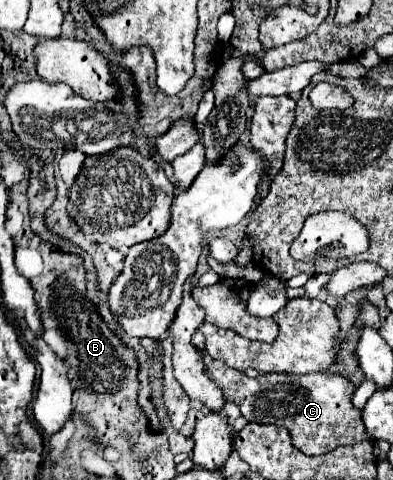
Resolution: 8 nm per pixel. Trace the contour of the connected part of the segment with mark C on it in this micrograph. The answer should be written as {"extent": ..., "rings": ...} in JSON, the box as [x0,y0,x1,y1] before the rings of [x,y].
{"extent":[205,359,367,455],"rings":[[[215,359],[207,361],[205,373],[221,387],[227,401],[233,401],[235,405],[239,405],[239,409],[241,409],[241,413],[247,421],[273,423],[273,425],[287,427],[293,435],[293,445],[297,449],[301,449],[303,453],[323,455],[323,453],[333,451],[335,447],[355,445],[355,443],[367,439],[367,433],[365,433],[365,427],[363,427],[363,421],[361,421],[361,411],[355,409],[353,403],[351,403],[351,395],[355,391],[355,385],[341,375],[333,375],[333,373],[311,373],[311,375],[263,373],[257,379],[249,379],[245,373],[231,369],[223,361],[215,361]]]}

